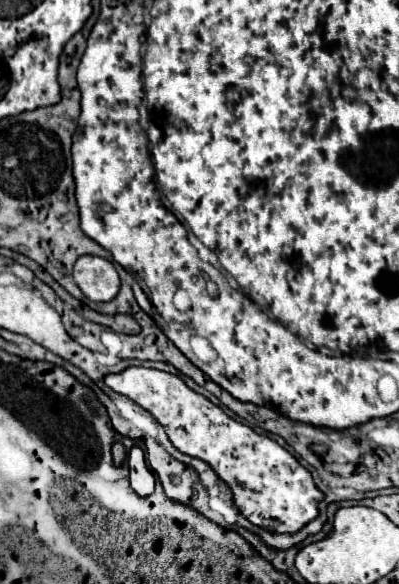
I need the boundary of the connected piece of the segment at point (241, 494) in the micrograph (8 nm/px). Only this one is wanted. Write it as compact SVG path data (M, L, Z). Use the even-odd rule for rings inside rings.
M131 366L121 374L109 374L105 378L105 384L109 388L113 388L115 392L137 402L149 414L153 414L153 418L165 428L165 432L167 432L167 436L169 436L169 440L173 442L175 448L179 448L183 454L197 456L197 458L205 460L217 472L217 476L229 484L229 488L235 494L235 504L239 506L241 514L247 520L251 520L253 524L263 526L265 522L261 522L261 520L275 520L275 522L281 522L283 526L267 526L267 528L277 530L279 534L283 534L283 532L295 534L307 522L317 518L317 514L319 514L317 504L323 500L323 494L315 488L309 470L303 468L297 462L297 458L293 458L275 440L271 440L263 434L257 434L253 428L229 418L219 406L211 404L203 394L197 394L195 390L191 390L179 376L169 374L169 372L161 372L161 370L155 370L155 368Z

